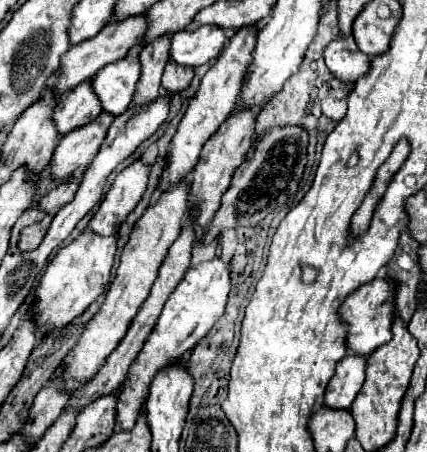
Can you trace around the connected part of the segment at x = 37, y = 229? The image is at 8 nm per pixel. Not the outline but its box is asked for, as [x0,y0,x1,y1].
[16,216,50,252]

